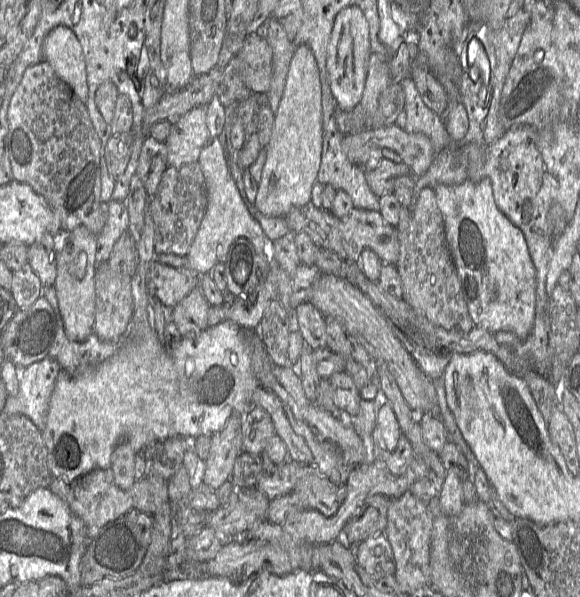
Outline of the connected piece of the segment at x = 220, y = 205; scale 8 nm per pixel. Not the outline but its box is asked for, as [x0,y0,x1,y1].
[185,96,273,274]

